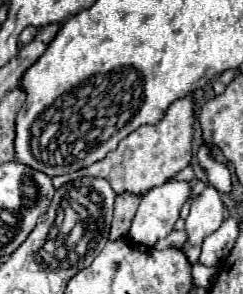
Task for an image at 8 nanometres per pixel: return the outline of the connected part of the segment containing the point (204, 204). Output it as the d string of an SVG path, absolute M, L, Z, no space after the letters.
M208 185L198 197L194 197L190 205L190 215L186 219L186 233L188 241L184 243L182 251L186 253L190 263L196 263L200 257L202 241L210 233L214 233L224 221L224 205L220 193Z

